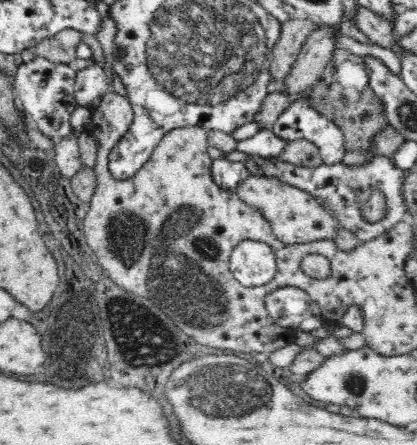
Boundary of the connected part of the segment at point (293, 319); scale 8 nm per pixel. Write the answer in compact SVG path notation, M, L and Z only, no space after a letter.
M280 287L265 296L266 310L276 323L293 331L310 313L309 294L297 287Z

